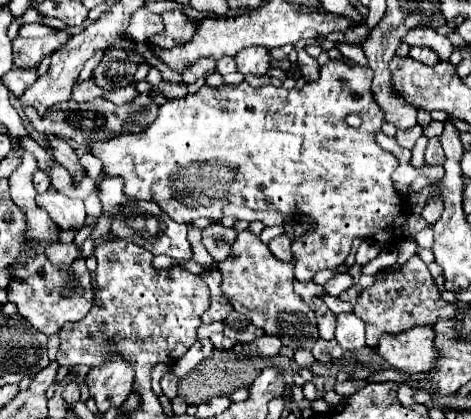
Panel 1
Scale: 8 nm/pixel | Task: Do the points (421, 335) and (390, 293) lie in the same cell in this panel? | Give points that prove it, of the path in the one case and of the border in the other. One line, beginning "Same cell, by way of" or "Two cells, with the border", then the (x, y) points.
Two cells, with the border (372, 347), (375, 347), (379, 343), (380, 337), (384, 333), (399, 333), (410, 330), (415, 326), (432, 325)

